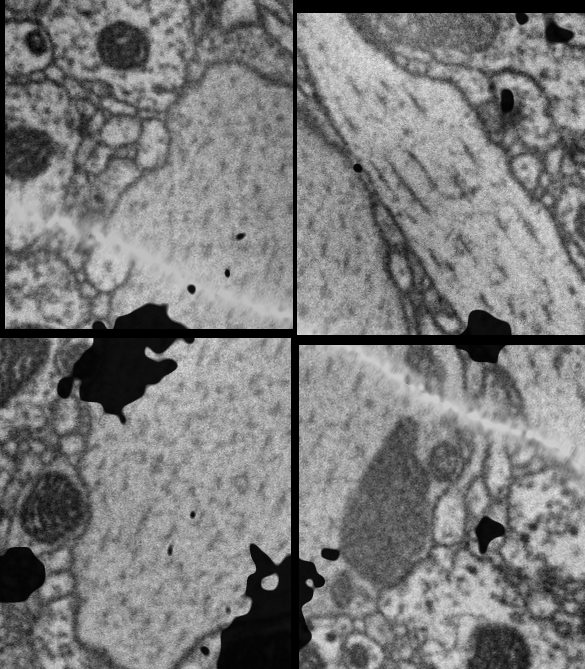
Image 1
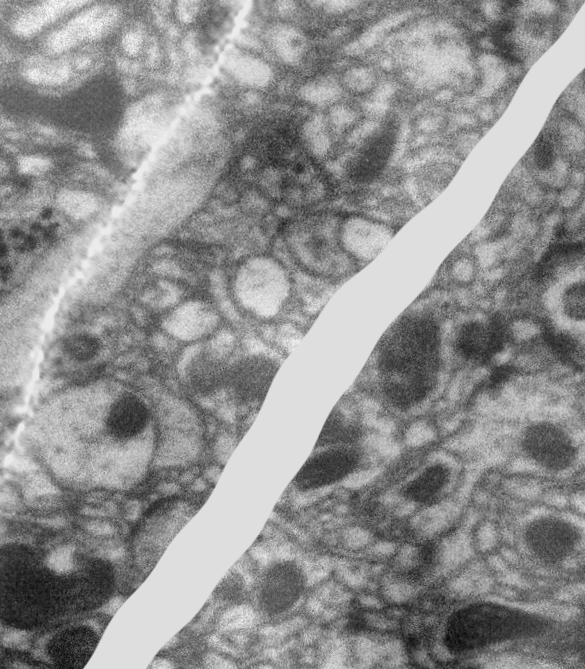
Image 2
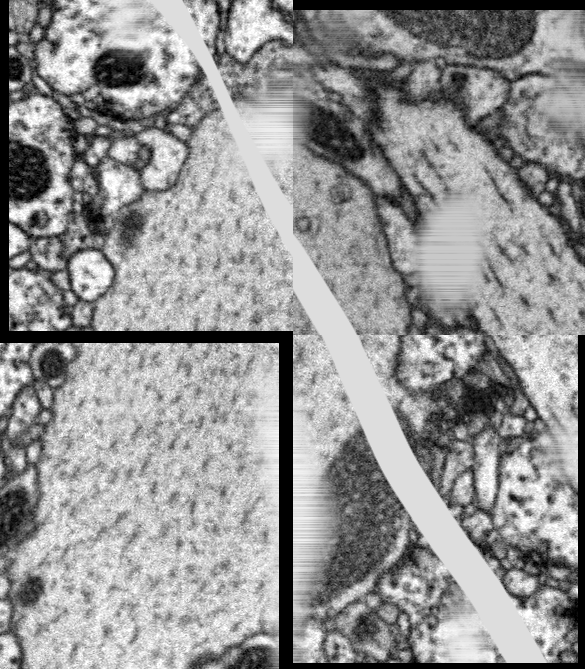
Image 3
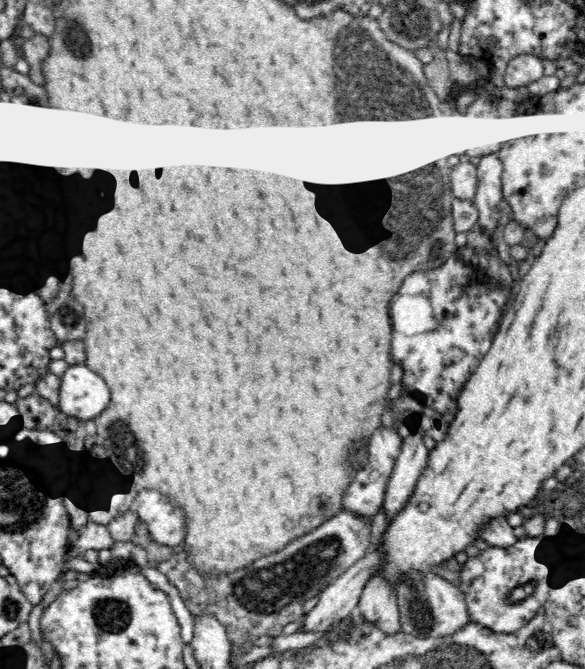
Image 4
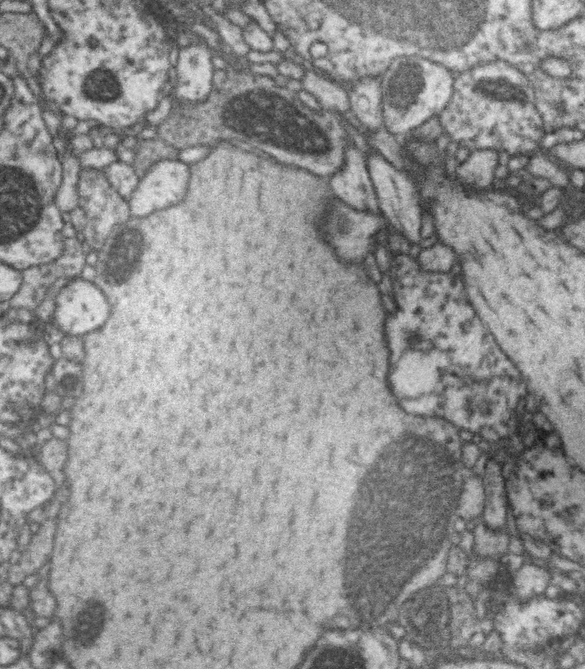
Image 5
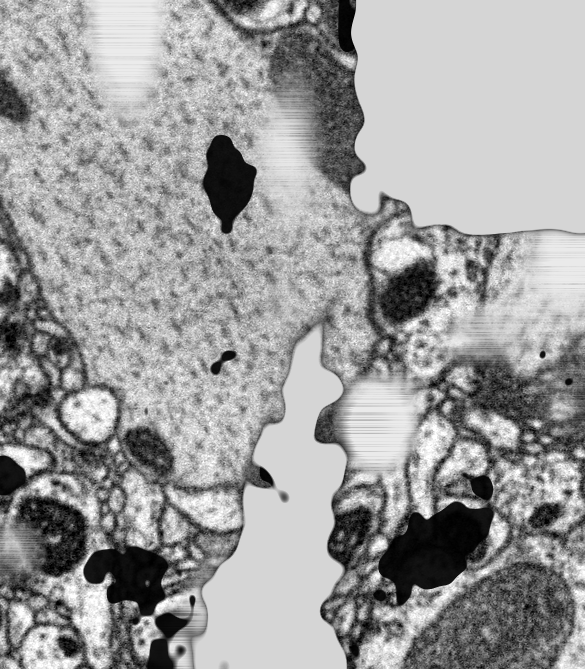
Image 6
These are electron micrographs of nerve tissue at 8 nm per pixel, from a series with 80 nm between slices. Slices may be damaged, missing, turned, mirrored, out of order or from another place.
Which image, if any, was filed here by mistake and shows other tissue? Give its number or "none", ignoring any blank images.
2

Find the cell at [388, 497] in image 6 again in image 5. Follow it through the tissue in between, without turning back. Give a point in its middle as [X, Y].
[354, 184]

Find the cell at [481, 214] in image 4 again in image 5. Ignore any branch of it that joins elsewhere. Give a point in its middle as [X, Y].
[494, 515]

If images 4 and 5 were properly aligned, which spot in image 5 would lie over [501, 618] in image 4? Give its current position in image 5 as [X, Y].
[489, 69]

